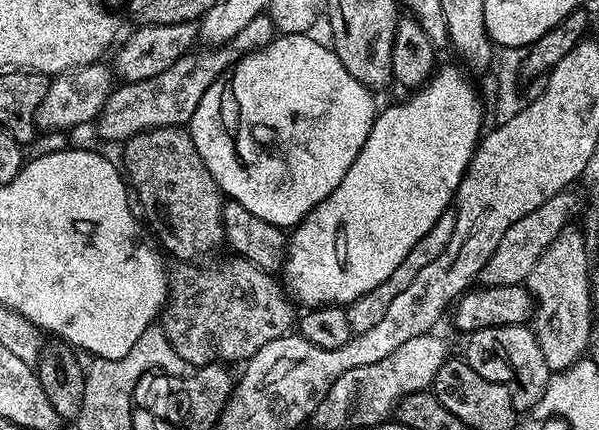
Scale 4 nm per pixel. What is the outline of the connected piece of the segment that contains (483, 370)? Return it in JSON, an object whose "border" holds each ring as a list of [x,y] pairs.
{"border":[[[508,325],[469,332],[464,358],[466,364],[484,381],[496,381],[496,385],[504,385],[508,389],[508,397],[512,397],[512,405],[519,412],[529,412],[540,401],[544,389],[552,374],[550,366],[544,361],[544,353],[540,353],[540,345],[536,341],[533,330],[526,325]]]}

